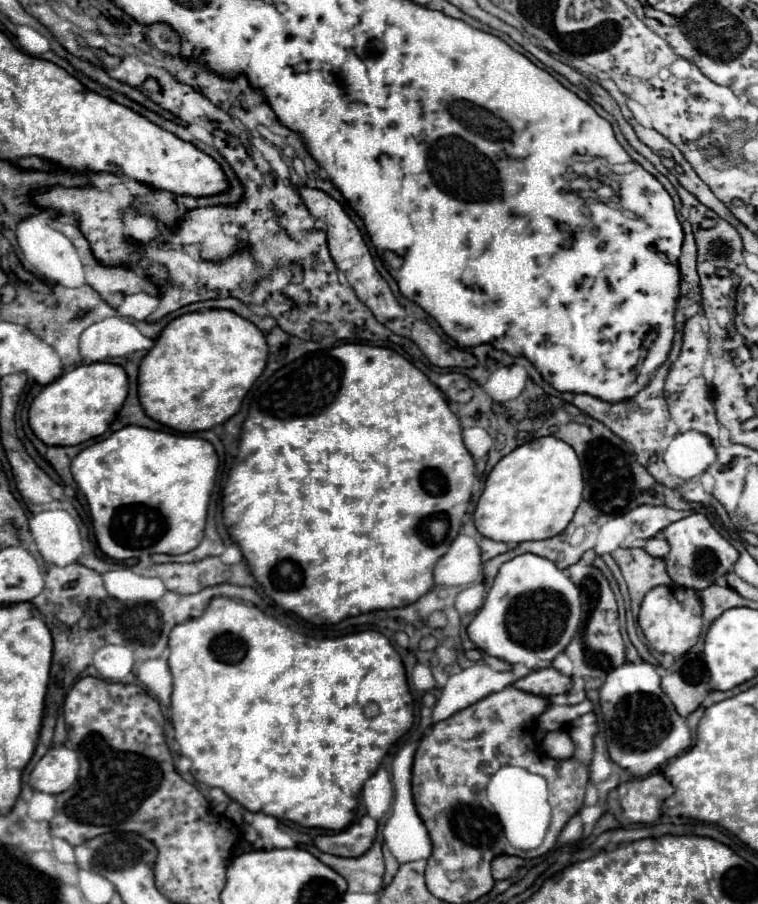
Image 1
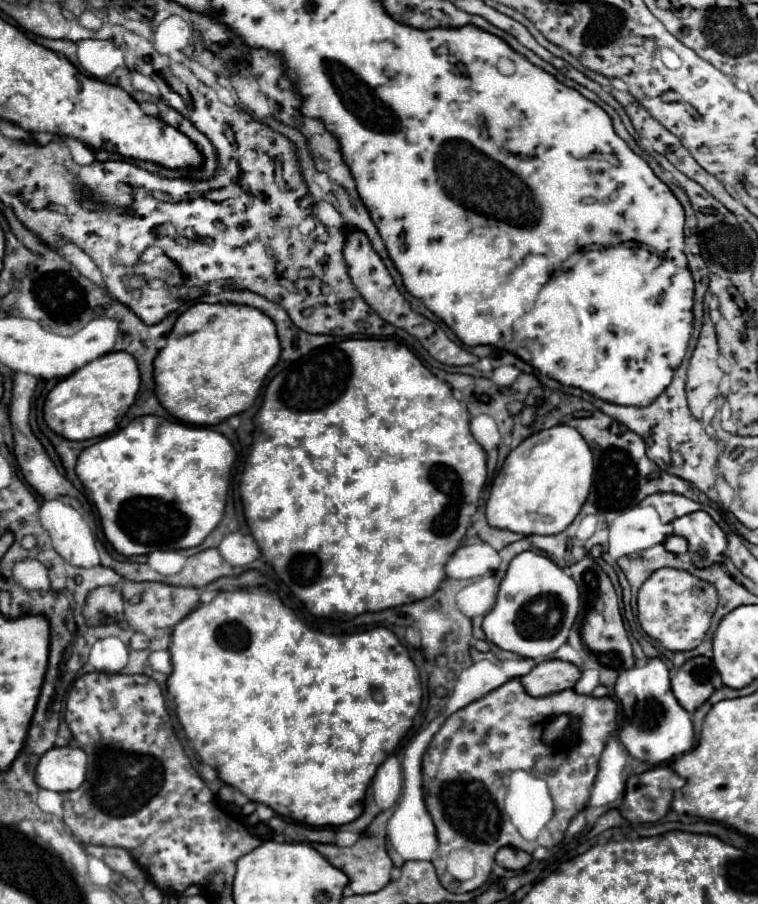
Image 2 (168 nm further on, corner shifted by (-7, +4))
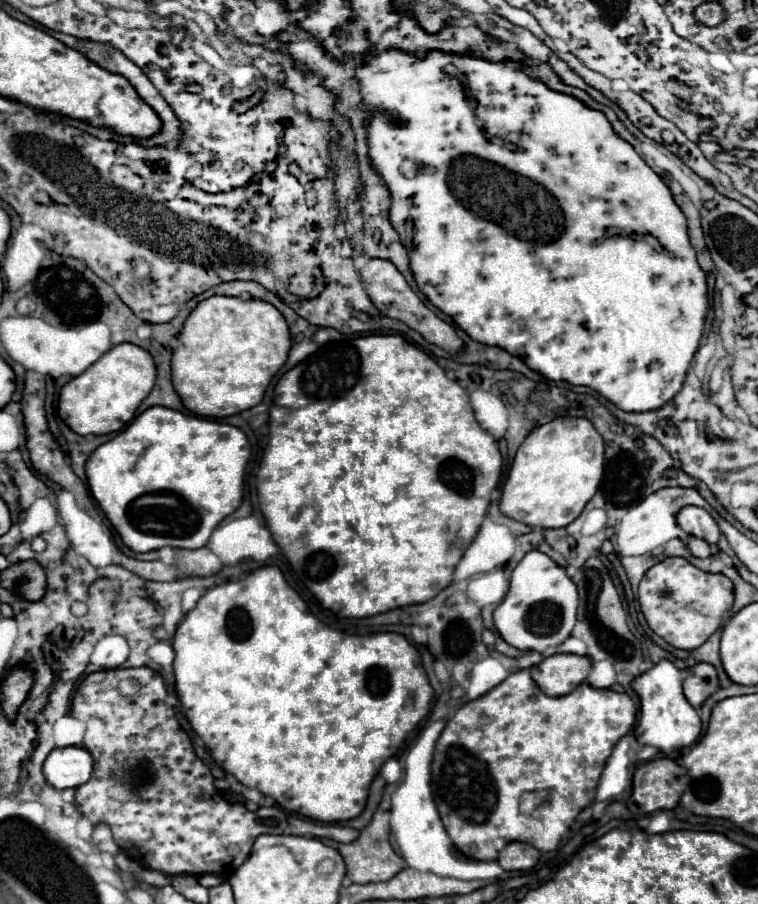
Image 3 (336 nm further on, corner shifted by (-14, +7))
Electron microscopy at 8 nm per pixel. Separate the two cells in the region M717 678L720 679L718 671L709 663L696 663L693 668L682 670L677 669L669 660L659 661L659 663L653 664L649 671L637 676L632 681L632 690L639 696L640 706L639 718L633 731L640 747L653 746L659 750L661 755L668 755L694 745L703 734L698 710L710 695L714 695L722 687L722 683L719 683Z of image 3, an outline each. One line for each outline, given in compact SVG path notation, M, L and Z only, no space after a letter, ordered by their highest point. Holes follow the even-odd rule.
M662 660L653 664L649 671L643 672L632 681L632 690L640 699L639 718L633 730L640 747L653 746L659 750L661 755L668 755L678 750L690 748L702 736L702 723L698 710L689 704L684 694L682 684L686 674L688 674L687 670L677 669L672 661Z
M696 663L687 672L682 684L684 694L689 704L699 710L704 701L722 687L722 683L717 681L720 676L715 667L709 663Z

